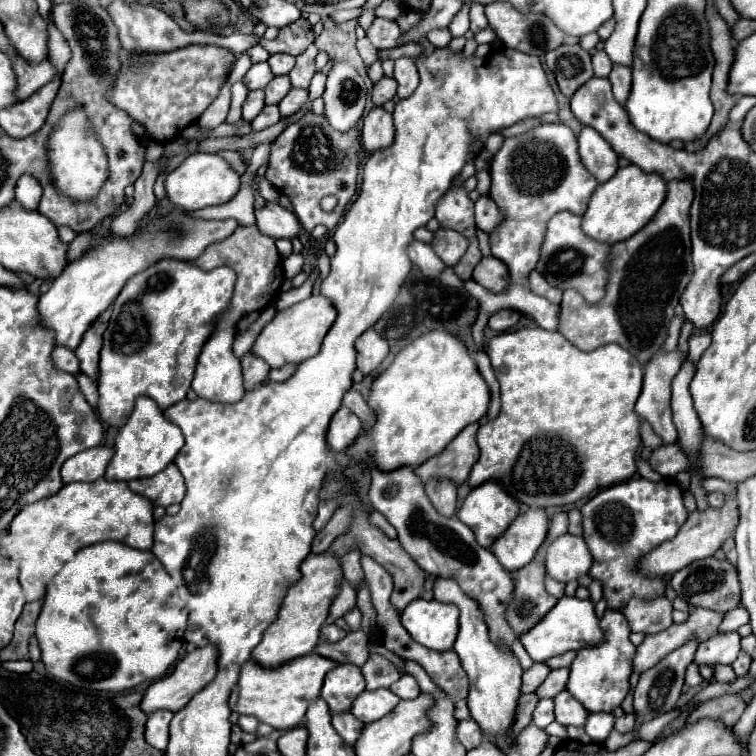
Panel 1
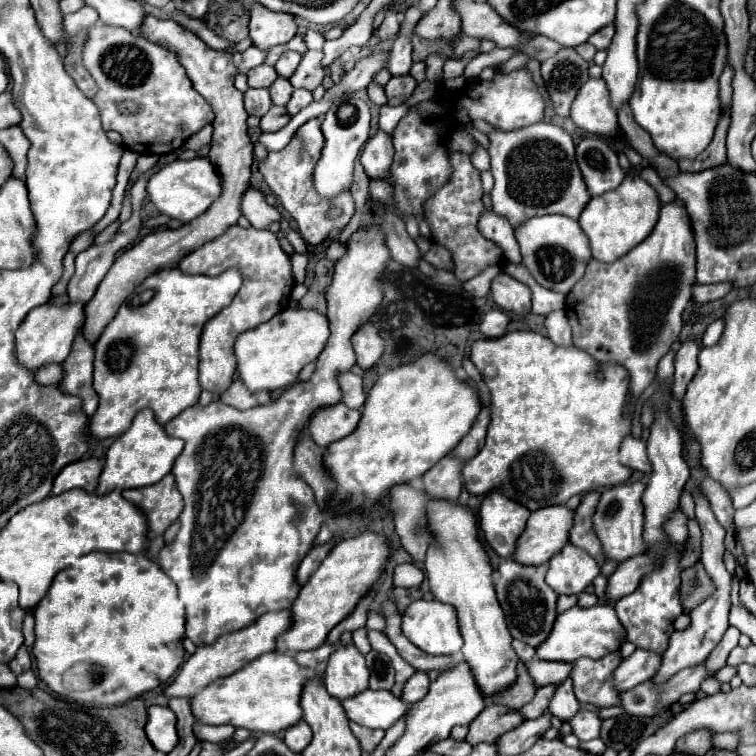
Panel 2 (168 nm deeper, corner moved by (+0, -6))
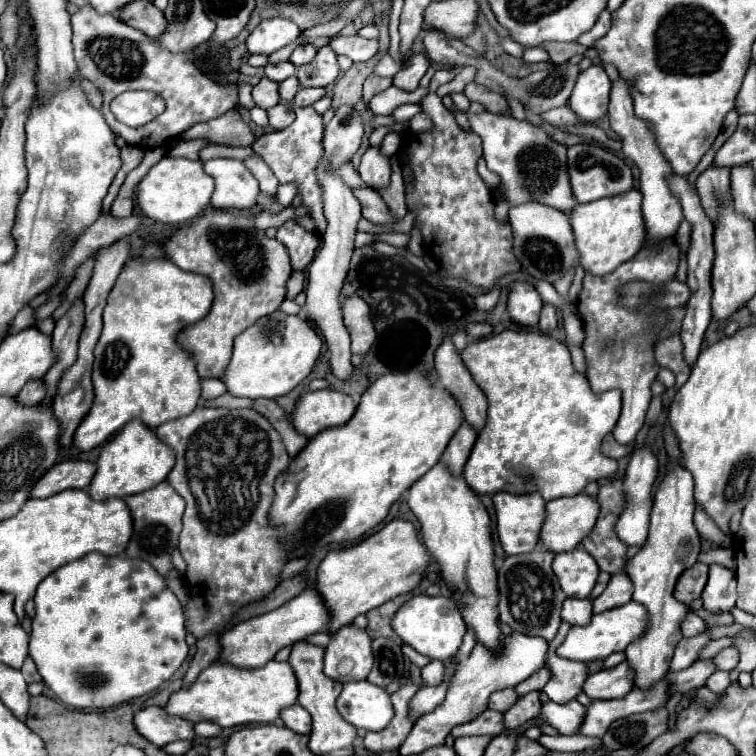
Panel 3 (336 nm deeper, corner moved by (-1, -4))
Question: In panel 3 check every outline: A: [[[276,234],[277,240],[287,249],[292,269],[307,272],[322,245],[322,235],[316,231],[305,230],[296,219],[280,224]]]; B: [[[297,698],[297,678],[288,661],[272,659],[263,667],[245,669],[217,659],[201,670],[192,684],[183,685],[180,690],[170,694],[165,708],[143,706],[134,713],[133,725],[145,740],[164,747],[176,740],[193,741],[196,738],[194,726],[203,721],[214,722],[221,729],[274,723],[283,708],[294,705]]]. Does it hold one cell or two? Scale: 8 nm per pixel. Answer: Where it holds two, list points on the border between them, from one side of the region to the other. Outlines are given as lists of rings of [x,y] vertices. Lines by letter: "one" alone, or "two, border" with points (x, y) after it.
A: one
B: two, border (164, 708), (169, 714), (195, 723)

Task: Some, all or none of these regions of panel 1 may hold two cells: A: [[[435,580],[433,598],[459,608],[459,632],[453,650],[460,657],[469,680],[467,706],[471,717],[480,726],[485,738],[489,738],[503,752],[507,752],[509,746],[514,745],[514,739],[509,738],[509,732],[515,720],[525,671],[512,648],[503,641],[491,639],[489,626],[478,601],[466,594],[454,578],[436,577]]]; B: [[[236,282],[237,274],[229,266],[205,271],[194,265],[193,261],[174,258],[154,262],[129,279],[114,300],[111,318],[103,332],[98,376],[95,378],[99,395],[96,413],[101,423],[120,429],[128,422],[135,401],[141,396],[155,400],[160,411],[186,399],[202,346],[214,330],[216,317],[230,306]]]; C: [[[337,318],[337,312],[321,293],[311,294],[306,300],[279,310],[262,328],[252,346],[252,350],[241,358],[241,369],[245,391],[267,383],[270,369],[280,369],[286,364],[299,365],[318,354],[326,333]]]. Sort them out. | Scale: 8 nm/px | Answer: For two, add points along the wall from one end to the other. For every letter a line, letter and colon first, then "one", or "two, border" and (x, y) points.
A: one
B: one
C: two, border (249, 352), (260, 358), (271, 368)

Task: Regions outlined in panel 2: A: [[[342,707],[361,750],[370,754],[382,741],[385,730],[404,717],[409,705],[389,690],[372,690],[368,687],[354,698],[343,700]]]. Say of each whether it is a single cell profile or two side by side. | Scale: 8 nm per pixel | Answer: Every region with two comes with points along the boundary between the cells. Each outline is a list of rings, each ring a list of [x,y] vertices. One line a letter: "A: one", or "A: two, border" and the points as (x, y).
A: two, border (349, 721), (356, 721), (365, 727), (378, 728), (384, 731)

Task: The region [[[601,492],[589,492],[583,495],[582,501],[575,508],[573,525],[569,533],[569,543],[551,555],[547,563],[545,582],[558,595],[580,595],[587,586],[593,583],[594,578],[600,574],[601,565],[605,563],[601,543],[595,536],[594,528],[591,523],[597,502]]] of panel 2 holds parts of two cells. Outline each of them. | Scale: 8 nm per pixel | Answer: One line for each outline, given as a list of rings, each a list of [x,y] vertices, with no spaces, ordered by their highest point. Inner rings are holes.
[[[599,491],[583,495],[582,501],[574,511],[573,525],[571,525],[569,533],[569,543],[586,550],[590,556],[593,556],[598,561],[598,565],[603,565],[605,557],[602,552],[601,543],[599,543],[597,536],[595,536],[591,523],[591,516],[595,512],[600,496],[601,492]]]
[[[566,543],[551,555],[545,582],[558,595],[580,595],[600,574],[600,568],[586,550]]]

